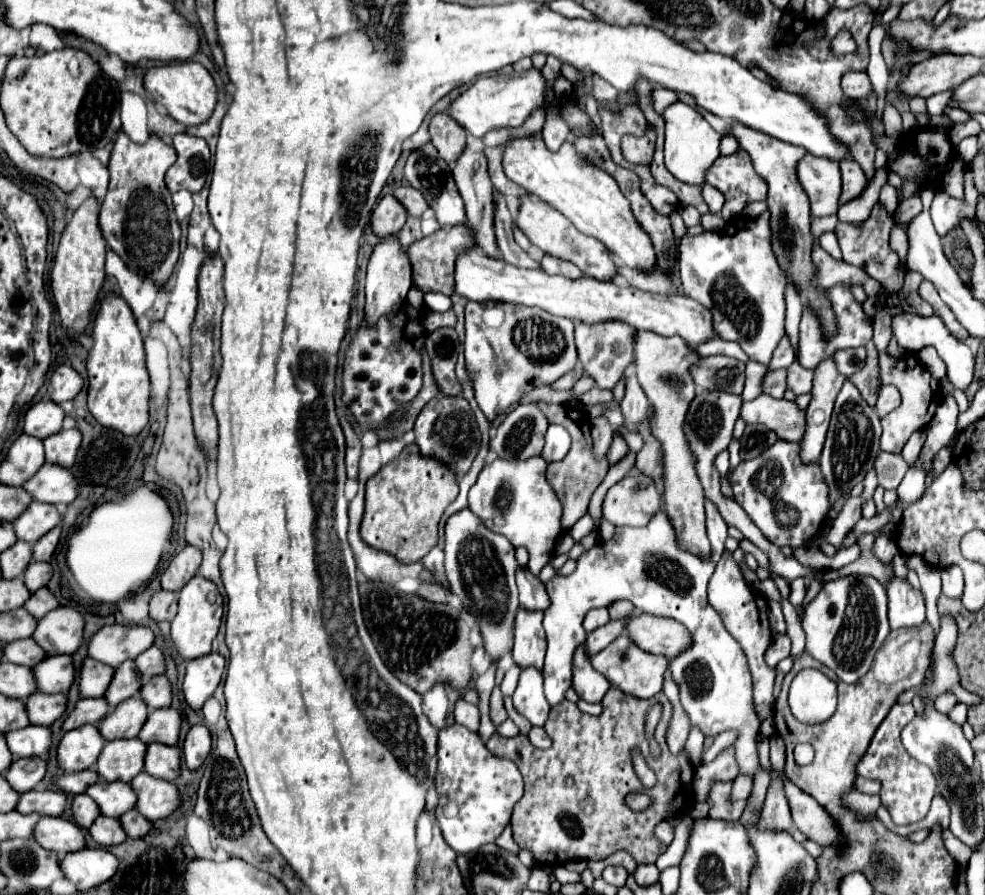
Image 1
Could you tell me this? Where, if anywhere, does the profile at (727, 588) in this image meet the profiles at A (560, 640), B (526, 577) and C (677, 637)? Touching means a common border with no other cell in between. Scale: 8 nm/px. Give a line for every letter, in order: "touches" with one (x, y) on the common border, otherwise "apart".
A: touches (736, 641)
B: apart
C: apart

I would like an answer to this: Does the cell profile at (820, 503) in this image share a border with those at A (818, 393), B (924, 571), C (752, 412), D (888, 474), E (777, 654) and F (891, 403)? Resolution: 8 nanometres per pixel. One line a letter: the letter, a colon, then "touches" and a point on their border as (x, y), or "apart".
A: touches (801, 457)
B: apart
C: touches (788, 440)
D: apart
E: apart
F: apart

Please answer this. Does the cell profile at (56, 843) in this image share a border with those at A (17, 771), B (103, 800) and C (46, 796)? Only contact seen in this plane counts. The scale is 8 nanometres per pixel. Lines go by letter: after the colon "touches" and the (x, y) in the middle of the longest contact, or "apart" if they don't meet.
A: apart
B: apart
C: touches (52, 815)

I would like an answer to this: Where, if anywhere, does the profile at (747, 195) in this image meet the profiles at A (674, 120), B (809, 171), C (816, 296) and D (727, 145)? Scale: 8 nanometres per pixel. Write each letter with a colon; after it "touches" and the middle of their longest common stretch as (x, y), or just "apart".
A: touches (709, 167)
B: apart
C: touches (757, 172)
D: touches (731, 154)

